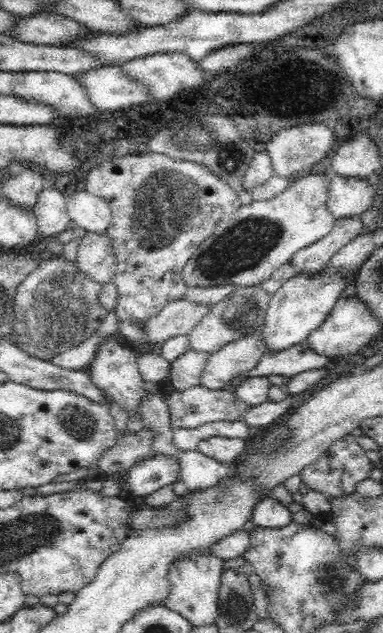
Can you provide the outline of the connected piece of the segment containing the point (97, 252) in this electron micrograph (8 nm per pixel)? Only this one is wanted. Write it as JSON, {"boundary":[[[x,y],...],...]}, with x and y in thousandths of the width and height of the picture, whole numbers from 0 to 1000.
{"boundary":[[[225,367],[204,387],[196,419],[261,450],[285,447],[303,427],[300,403],[274,370]]]}

